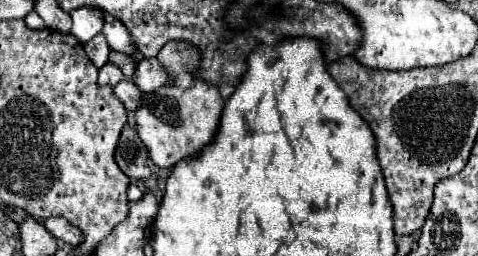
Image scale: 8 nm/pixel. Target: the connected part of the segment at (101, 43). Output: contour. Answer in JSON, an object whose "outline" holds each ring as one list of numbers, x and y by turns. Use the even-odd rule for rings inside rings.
{"outline":[[99,33,95,39,91,39,91,43,85,43,85,53,87,57,93,61,95,67,103,67,109,61,109,53,111,49,107,47,107,41,103,39,103,35]]}

